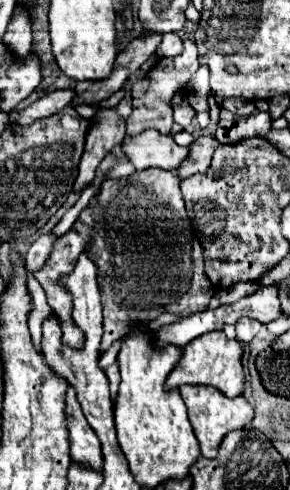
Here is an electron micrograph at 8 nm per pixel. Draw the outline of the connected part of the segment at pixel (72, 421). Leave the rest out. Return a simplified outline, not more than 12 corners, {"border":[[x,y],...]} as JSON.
{"border":[[76,393],[66,395],[72,461],[102,471],[100,439]]}

